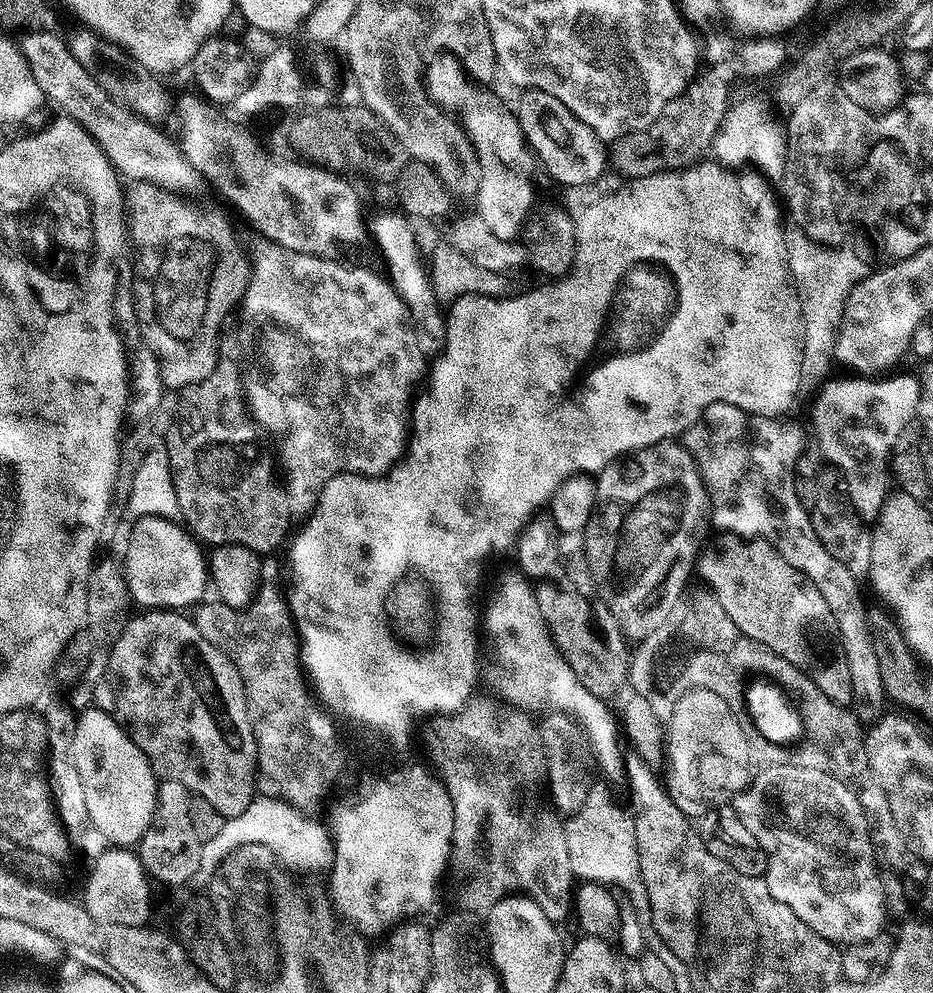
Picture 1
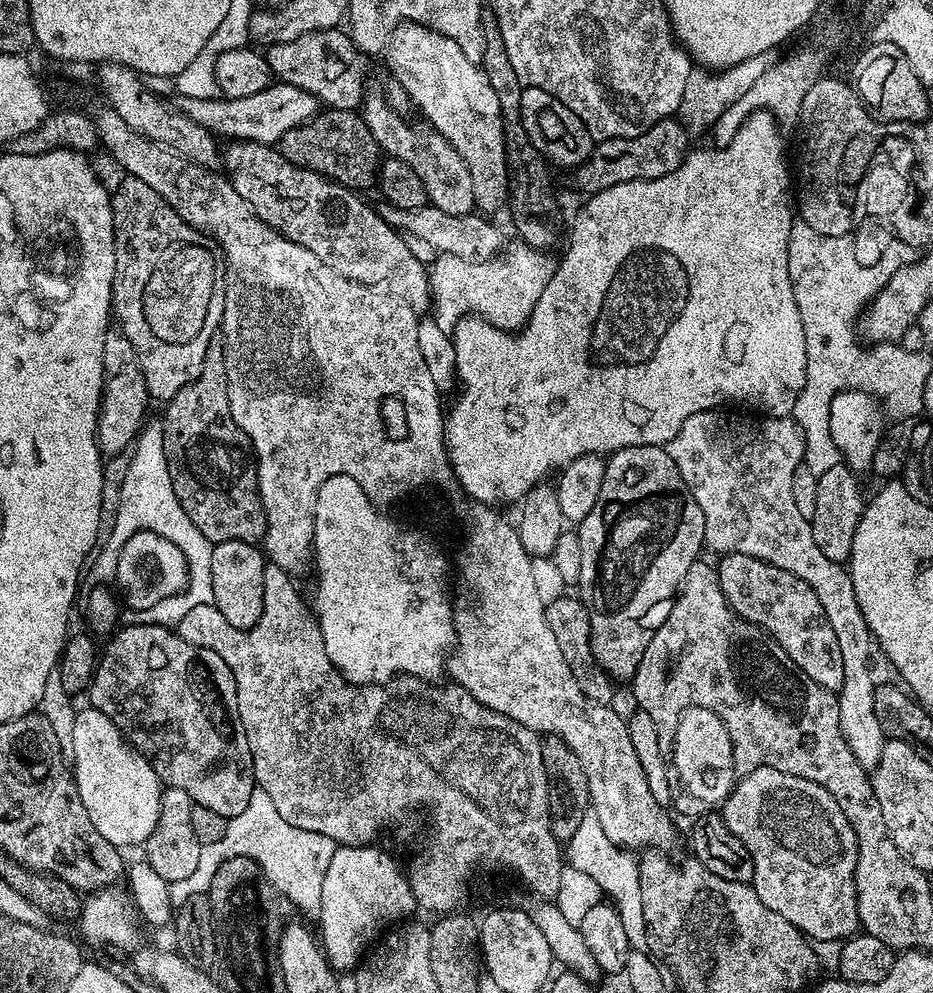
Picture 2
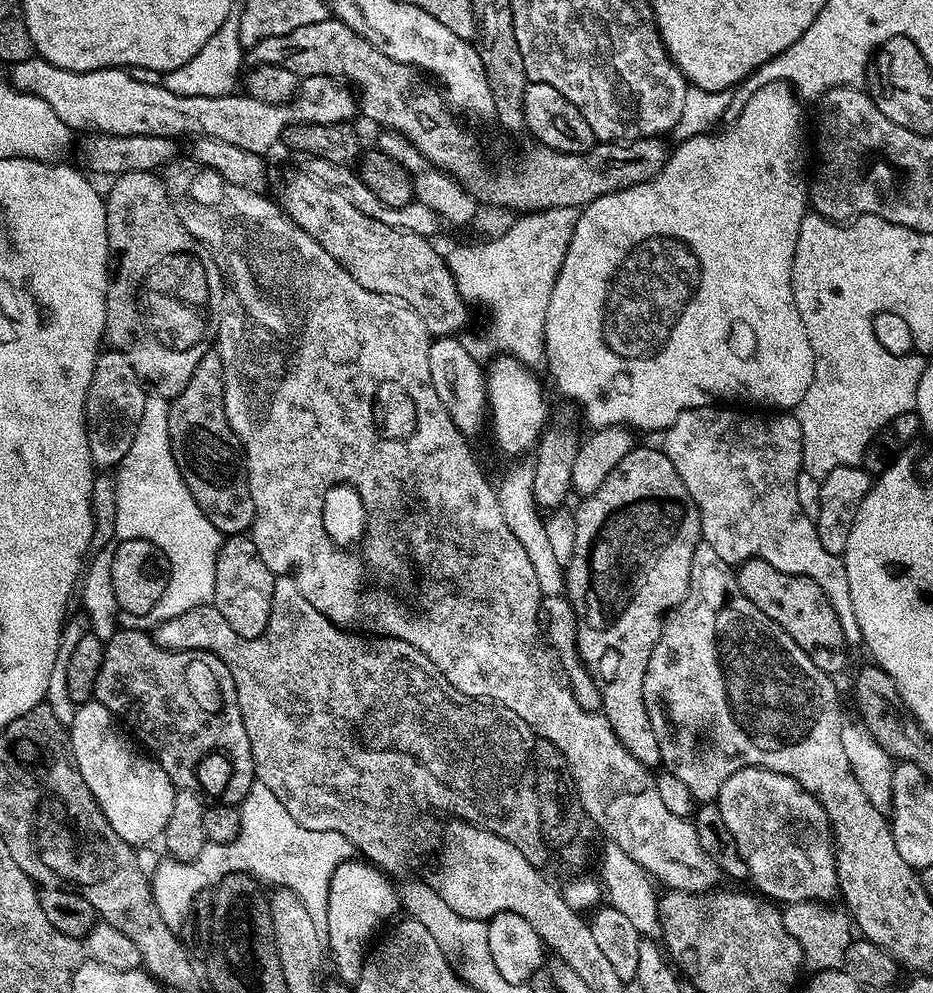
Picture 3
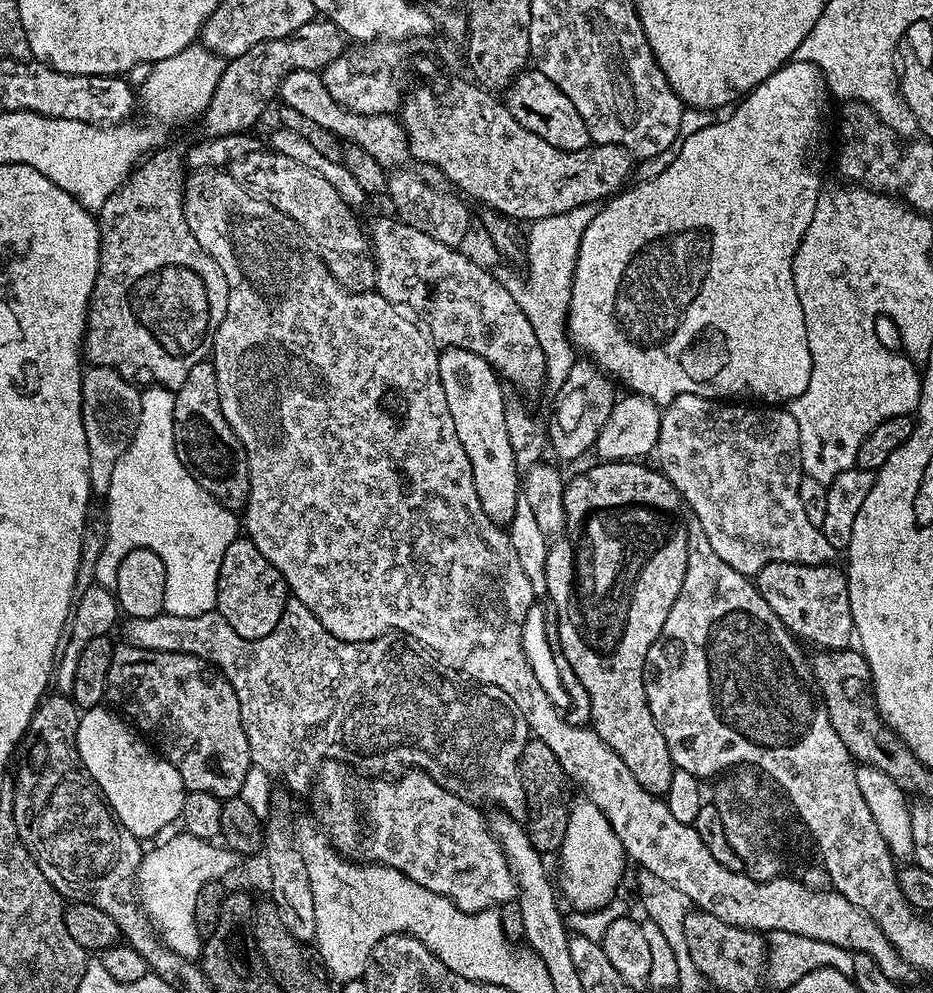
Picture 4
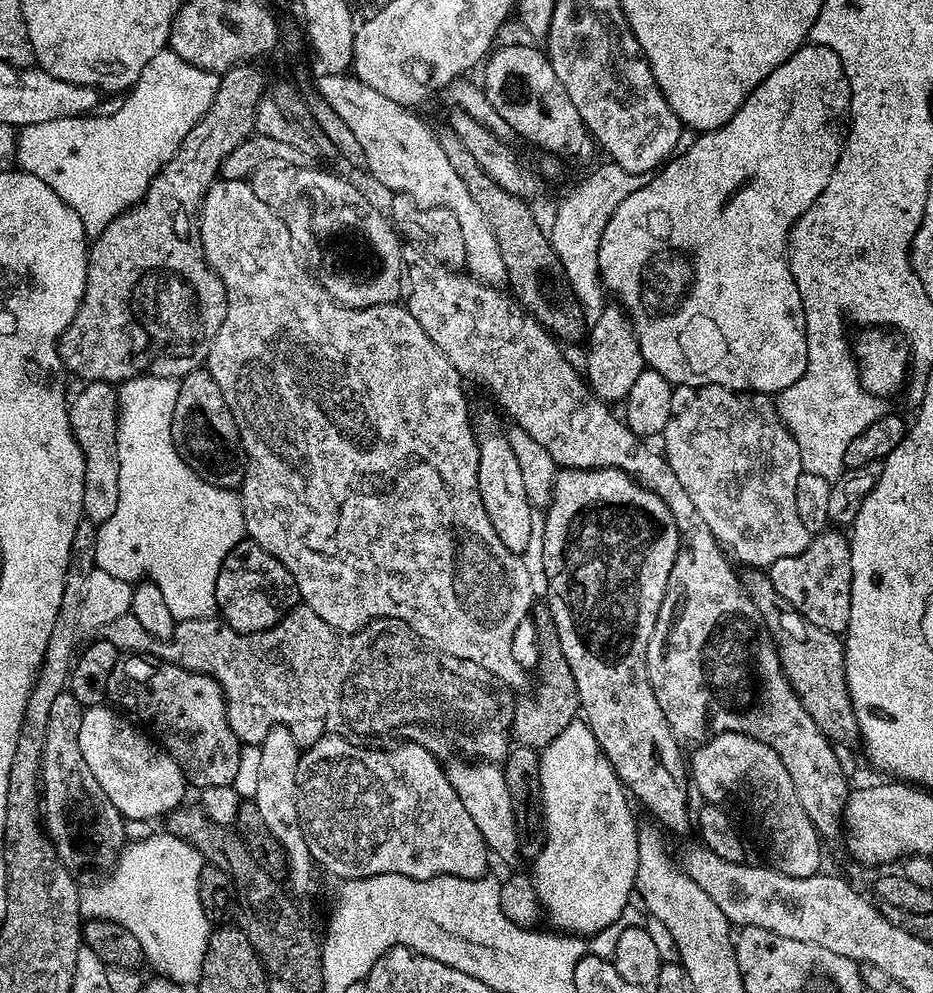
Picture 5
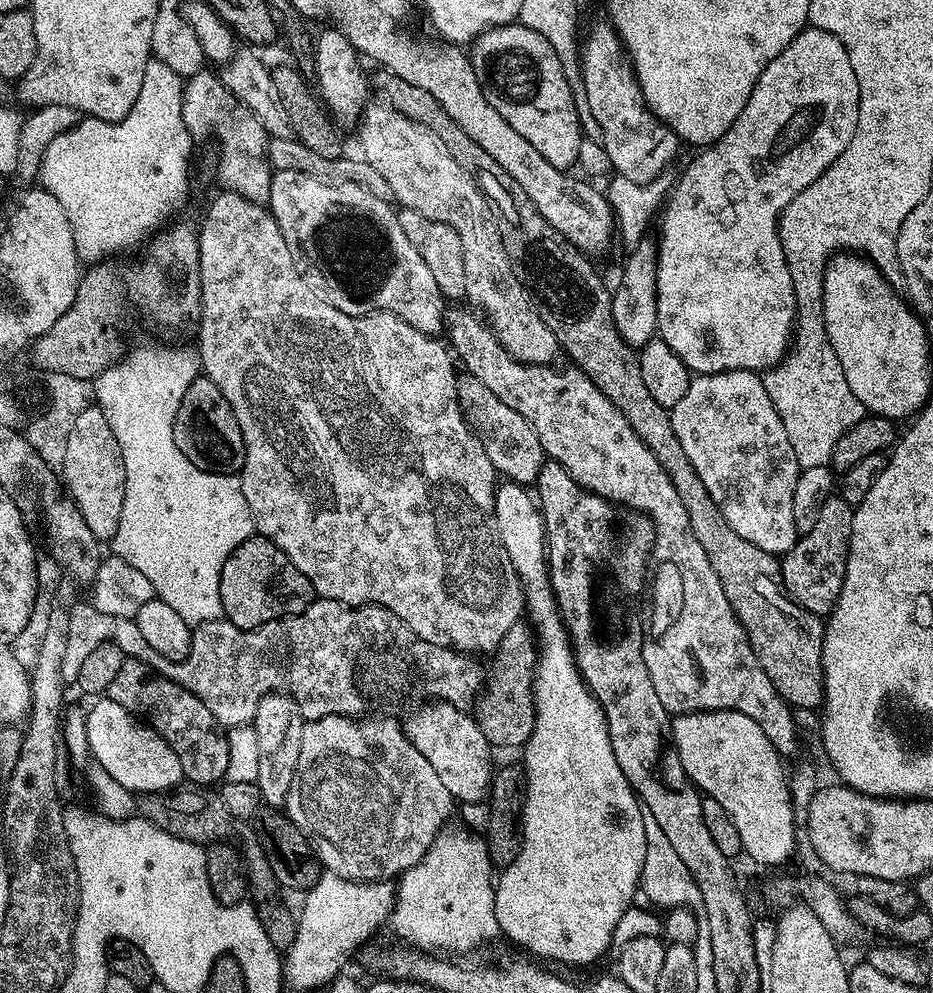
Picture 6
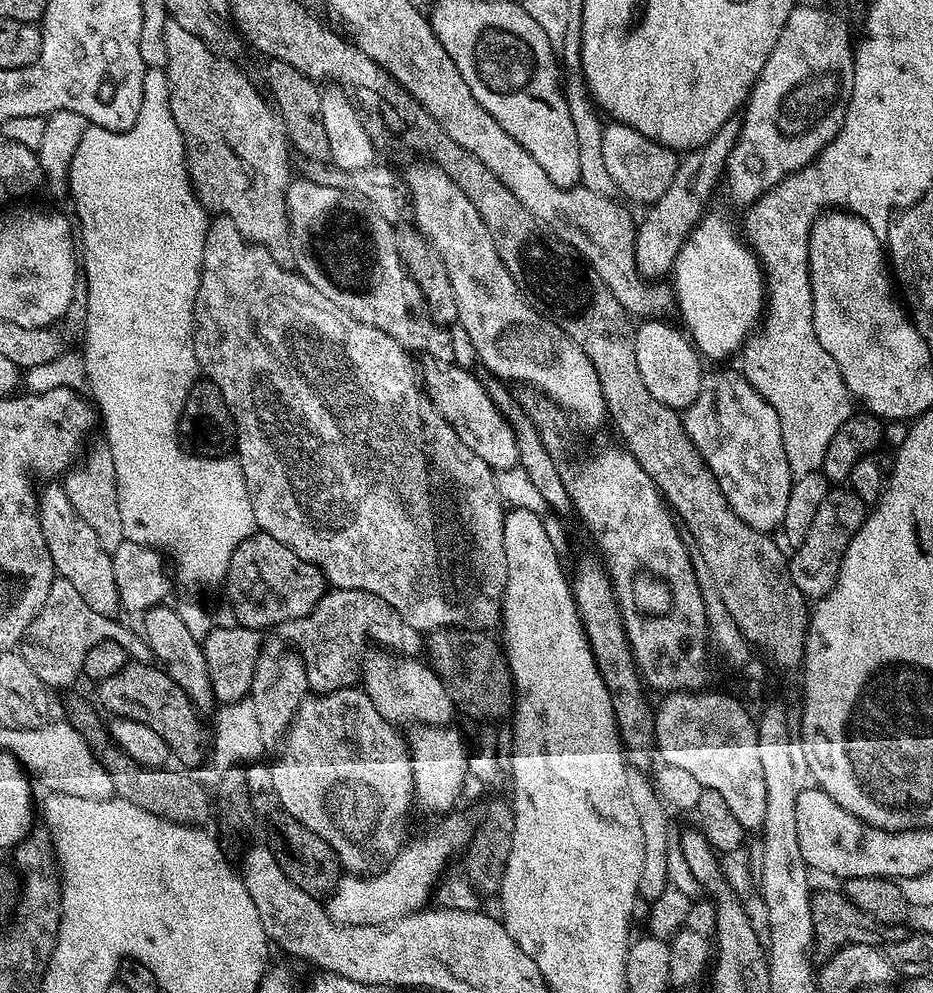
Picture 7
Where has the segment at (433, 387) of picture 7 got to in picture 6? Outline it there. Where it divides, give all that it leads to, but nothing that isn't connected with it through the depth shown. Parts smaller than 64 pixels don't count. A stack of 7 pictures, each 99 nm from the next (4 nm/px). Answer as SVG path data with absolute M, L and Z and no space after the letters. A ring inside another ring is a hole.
M467 374L457 379L456 398L462 409L464 420L482 442L486 456L495 466L497 473L506 477L511 483L525 486L535 483L538 470L541 469L546 457L537 434L526 422L526 418L516 410L512 410L506 402L495 397L478 379Z

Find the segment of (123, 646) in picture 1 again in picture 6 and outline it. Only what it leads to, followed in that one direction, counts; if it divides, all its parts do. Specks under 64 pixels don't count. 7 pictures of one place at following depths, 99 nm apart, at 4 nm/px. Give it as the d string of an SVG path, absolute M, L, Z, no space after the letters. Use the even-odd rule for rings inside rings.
M125 658L106 696L124 706L170 744L178 754L185 781L196 786L216 786L225 779L228 754L225 729L190 690L156 672L149 664Z

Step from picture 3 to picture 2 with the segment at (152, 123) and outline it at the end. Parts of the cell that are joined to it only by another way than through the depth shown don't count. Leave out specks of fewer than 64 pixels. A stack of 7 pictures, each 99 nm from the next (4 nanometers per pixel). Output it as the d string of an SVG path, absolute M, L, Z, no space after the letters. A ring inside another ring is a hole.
M296 82L287 83L273 83L266 90L258 94L250 94L246 98L203 100L180 96L178 108L185 116L194 118L198 126L202 126L217 137L232 136L228 138L236 142L276 146L279 145L282 134L286 134L286 130L305 124L322 108L322 104L316 101L315 94L304 89L307 87Z

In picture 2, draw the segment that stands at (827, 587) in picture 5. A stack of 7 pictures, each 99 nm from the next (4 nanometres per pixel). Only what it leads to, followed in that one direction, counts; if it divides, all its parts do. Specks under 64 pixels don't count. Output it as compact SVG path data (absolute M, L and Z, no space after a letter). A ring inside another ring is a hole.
M729 552L723 557L724 560L718 564L720 573L720 589L728 600L728 605L733 608L737 616L748 620L763 628L767 635L777 640L786 650L788 659L801 668L806 675L814 678L824 688L834 693L839 693L844 675L842 674L842 649L838 646L838 637L834 634L834 626L830 626L830 618L826 618L826 610L822 602L818 602L818 594L802 578L790 574L790 570L782 570L765 560L759 560L746 554Z

